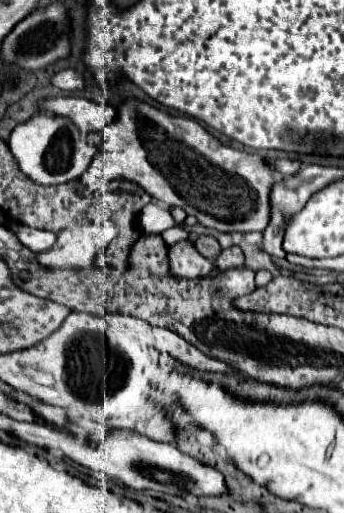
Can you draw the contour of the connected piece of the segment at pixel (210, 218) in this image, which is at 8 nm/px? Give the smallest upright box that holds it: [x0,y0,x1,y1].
[82,98,276,232]

